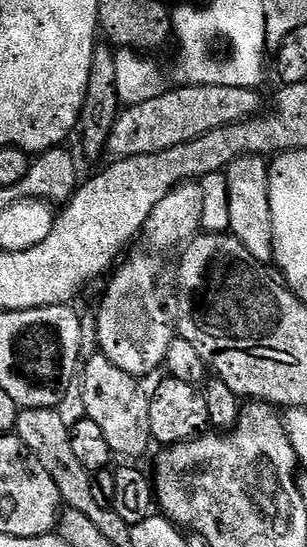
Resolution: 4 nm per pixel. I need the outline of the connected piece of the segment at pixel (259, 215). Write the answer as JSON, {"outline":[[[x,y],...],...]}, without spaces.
{"outline":[[[239,156],[224,170],[226,177],[226,197],[228,198],[229,235],[235,236],[264,266],[269,265],[274,258],[272,246],[272,212],[268,198],[268,182],[270,170],[265,159],[256,156]]]}

